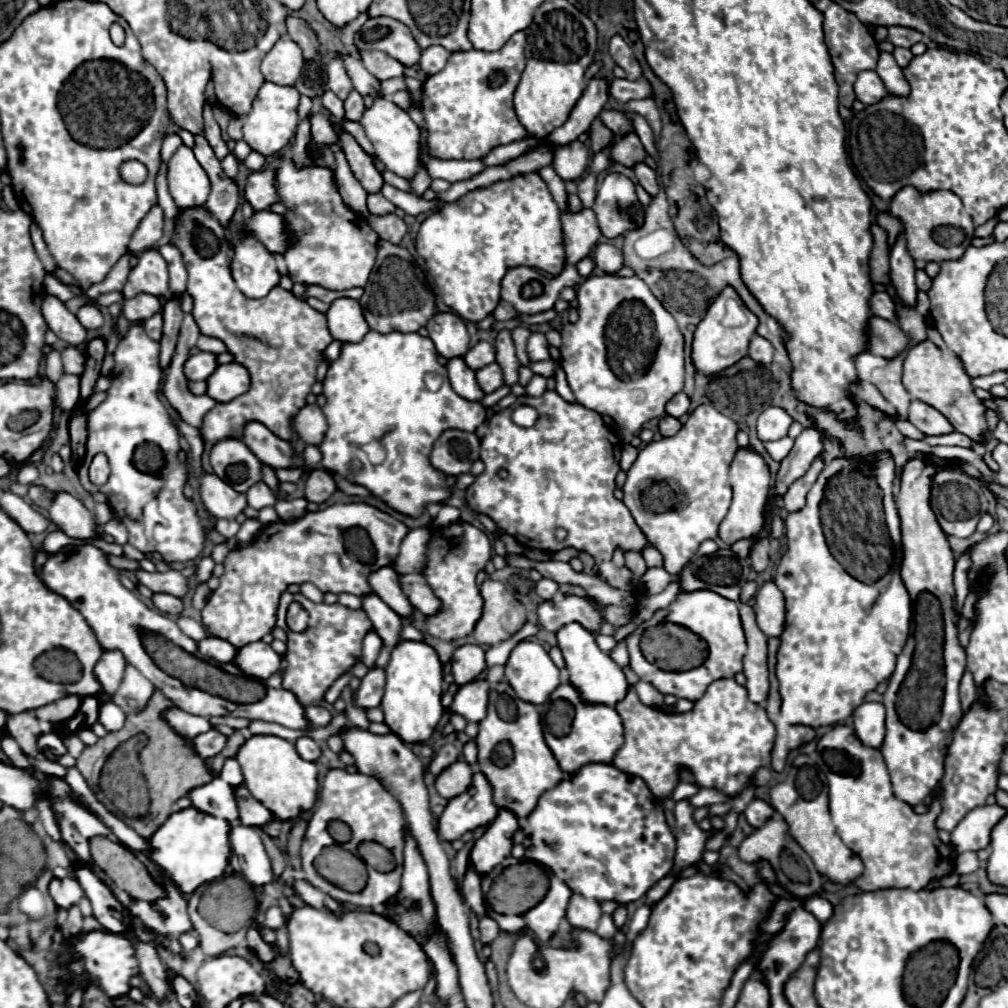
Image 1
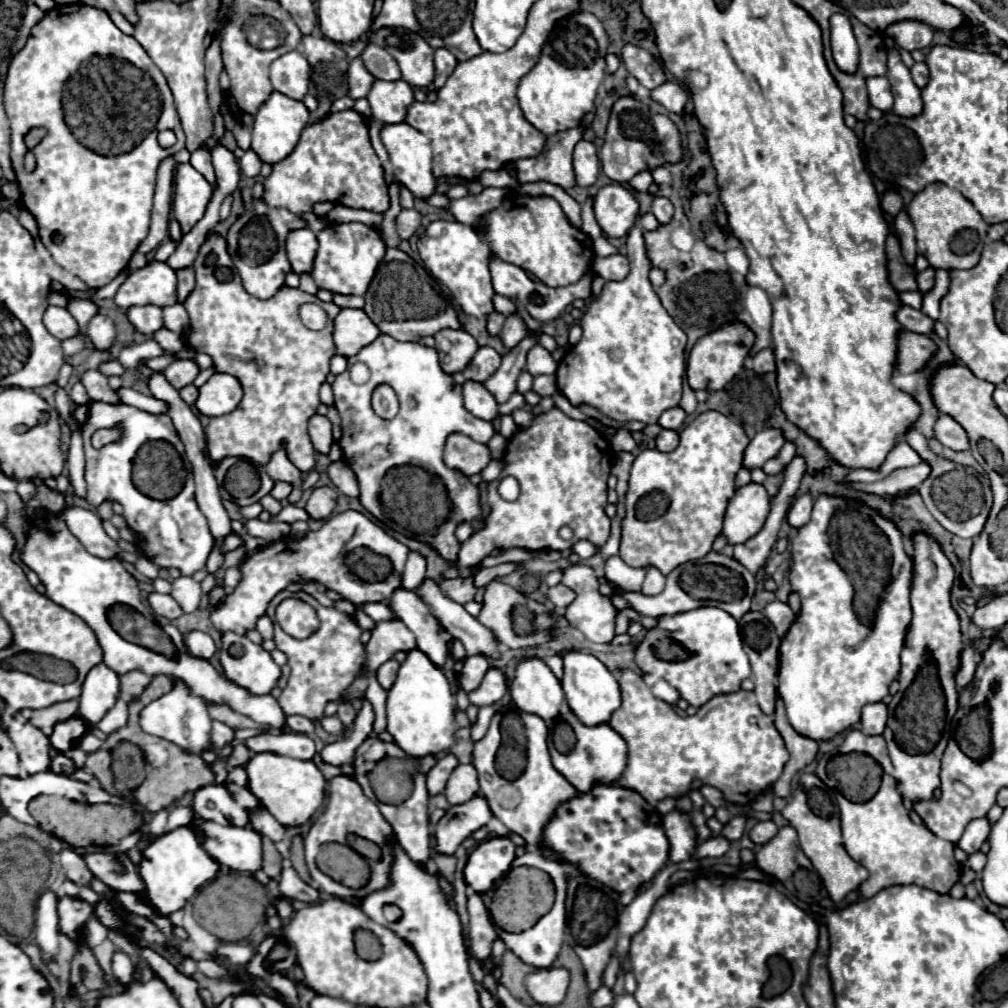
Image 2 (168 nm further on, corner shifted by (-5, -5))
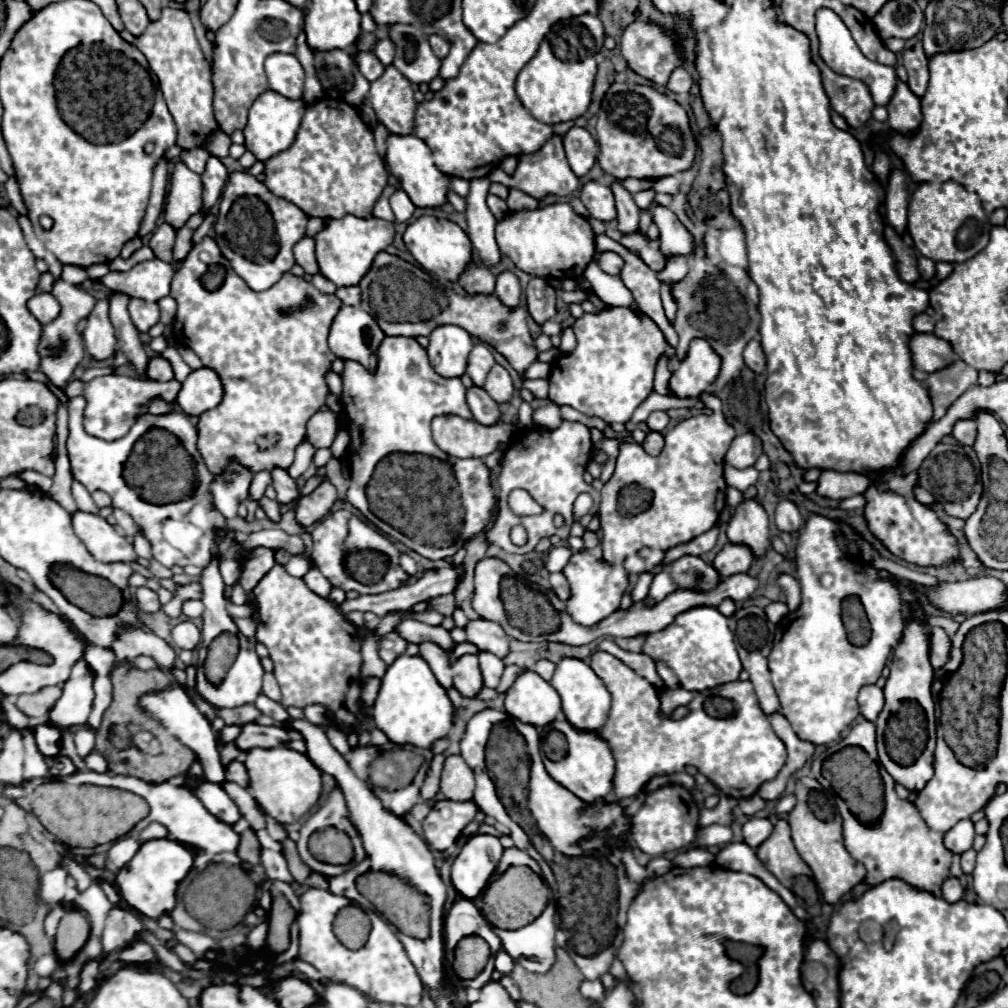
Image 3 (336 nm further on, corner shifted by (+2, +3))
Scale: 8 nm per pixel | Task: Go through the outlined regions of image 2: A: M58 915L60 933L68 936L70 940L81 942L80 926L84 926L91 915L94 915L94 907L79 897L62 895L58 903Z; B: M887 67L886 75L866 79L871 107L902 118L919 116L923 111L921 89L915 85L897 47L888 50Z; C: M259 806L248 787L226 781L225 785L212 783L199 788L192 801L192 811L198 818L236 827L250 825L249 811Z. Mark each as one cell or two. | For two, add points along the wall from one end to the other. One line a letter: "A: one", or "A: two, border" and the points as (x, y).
A: one
B: two, border (886, 75), (885, 77), (893, 96), (892, 112)
C: two, border (224, 785), (230, 796), (248, 811)

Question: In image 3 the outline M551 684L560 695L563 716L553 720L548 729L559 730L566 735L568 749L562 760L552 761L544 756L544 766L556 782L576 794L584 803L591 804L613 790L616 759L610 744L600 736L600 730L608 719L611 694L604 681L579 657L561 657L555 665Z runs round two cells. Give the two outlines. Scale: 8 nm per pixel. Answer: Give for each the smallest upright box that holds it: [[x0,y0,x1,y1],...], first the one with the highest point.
[[549,657,611,732],[544,716,616,804]]

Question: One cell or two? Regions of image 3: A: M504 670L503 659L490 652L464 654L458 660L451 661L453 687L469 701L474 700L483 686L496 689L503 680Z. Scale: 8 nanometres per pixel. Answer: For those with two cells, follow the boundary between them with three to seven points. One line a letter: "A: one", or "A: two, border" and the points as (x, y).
A: two, border (477, 654), (478, 668), (483, 685)

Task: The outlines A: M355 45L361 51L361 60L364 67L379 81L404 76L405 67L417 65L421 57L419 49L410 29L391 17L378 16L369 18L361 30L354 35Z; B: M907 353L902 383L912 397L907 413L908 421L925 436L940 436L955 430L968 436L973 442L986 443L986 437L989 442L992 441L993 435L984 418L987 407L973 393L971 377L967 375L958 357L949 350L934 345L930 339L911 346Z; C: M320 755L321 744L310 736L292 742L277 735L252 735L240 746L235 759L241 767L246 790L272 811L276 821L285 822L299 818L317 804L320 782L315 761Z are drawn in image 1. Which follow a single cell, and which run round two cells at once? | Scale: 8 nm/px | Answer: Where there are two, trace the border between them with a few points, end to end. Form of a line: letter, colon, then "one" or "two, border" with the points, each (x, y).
A: two, border (362, 53), (366, 49), (382, 50), (405, 66)
B: two, border (912, 400), (915, 398), (931, 405), (949, 422), (953, 429)
C: two, border (294, 742), (295, 750), (306, 760), (314, 762)

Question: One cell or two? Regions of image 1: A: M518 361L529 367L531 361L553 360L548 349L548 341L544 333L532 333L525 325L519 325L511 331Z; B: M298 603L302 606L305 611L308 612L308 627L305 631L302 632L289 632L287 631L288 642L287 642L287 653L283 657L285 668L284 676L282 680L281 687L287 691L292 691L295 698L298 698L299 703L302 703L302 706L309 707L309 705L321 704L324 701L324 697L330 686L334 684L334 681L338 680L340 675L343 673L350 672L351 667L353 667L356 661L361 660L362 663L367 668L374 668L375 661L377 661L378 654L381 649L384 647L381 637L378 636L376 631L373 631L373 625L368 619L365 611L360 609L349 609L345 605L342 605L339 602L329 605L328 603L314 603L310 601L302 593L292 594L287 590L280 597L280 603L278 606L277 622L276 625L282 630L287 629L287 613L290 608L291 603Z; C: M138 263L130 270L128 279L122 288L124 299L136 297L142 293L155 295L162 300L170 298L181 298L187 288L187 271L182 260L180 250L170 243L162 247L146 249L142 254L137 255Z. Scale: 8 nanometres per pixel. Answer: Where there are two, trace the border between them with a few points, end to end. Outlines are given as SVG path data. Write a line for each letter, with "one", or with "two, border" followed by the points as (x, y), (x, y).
A: two, border (531, 332), (526, 341), (526, 353), (530, 361)
B: two, border (372, 630), (363, 638), (361, 659)
C: two, border (159, 250), (168, 270), (169, 297)

